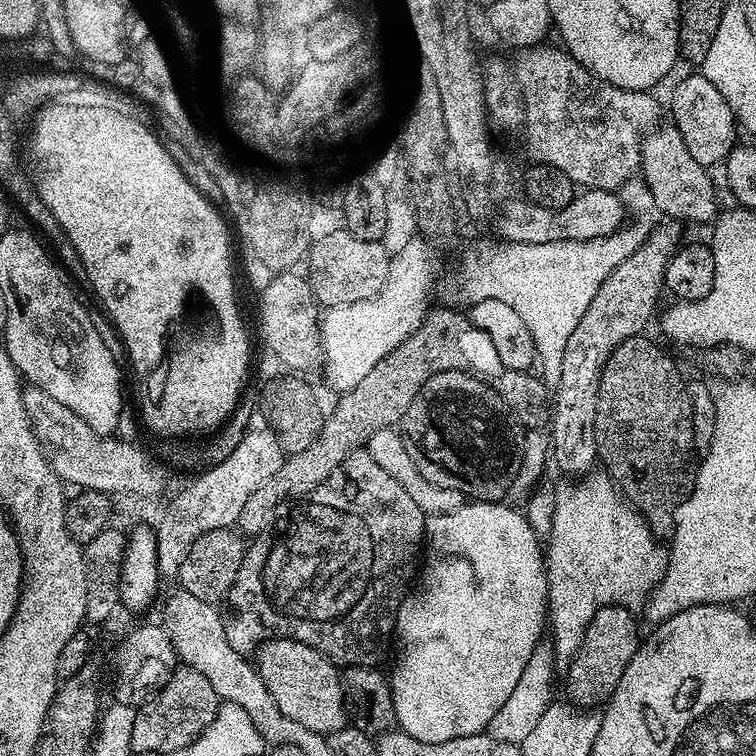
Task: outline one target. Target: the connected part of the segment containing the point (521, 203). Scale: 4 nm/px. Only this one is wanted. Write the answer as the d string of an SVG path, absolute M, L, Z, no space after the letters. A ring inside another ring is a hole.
M589 188L576 194L564 209L546 209L527 198L512 200L496 216L496 232L510 244L541 244L563 240L593 240L613 236L626 223L624 201L616 192Z

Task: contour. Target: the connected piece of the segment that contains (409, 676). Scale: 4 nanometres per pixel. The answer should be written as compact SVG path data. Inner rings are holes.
M466 502L458 510L450 514L438 514L427 517L424 534L426 537L426 551L422 556L425 568L418 572L420 585L416 593L405 595L400 602L400 609L396 611L395 635L400 636L400 657L396 660L396 669L390 672L392 685L392 701L394 714L399 731L410 734L418 742L450 742L450 738L466 738L479 736L487 729L490 718L502 710L506 698L514 691L518 678L522 678L522 669L526 662L530 662L530 654L534 654L536 647L542 642L546 632L546 617L548 616L548 574L546 571L546 556L542 551L541 541L534 534L523 511L509 506L504 502Z

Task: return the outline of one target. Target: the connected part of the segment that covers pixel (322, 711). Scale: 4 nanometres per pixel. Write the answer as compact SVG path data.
M265 640L254 656L254 665L266 684L270 697L277 703L278 710L286 718L298 722L298 726L306 726L306 730L331 734L345 727L350 720L350 708L346 703L346 689L342 672L324 653L314 650L297 640Z

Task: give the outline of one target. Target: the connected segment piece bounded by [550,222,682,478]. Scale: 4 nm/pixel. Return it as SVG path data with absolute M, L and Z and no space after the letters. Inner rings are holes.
M661 222L656 229L646 238L642 247L634 252L598 286L598 294L594 294L594 302L590 302L590 307L586 309L586 314L582 314L582 322L574 329L574 334L570 334L570 342L566 342L566 354L562 358L562 378L554 390L554 403L550 408L550 456L564 472L569 472L569 477L580 478L593 471L597 463L596 435L594 434L594 414L596 413L596 403L598 402L598 386L600 385L600 372L606 366L610 354L622 342L626 342L632 336L641 335L645 331L648 319L652 316L652 311L656 308L656 303L660 300L660 292L665 291L664 275L667 264L675 255L682 244L680 239L681 225L676 222Z

